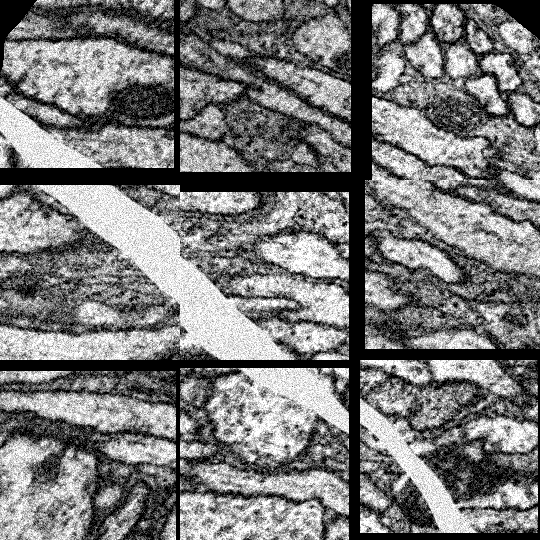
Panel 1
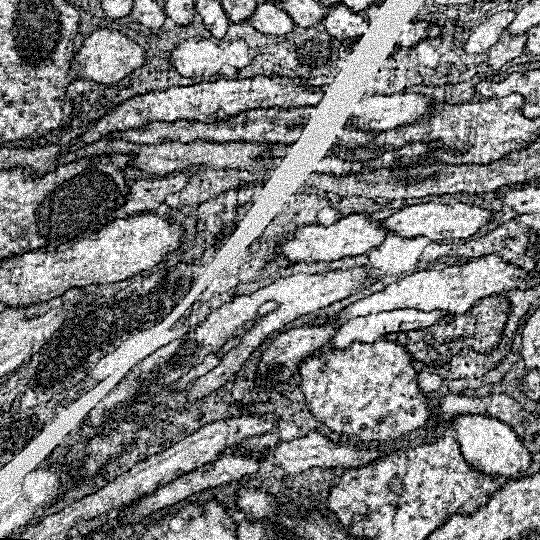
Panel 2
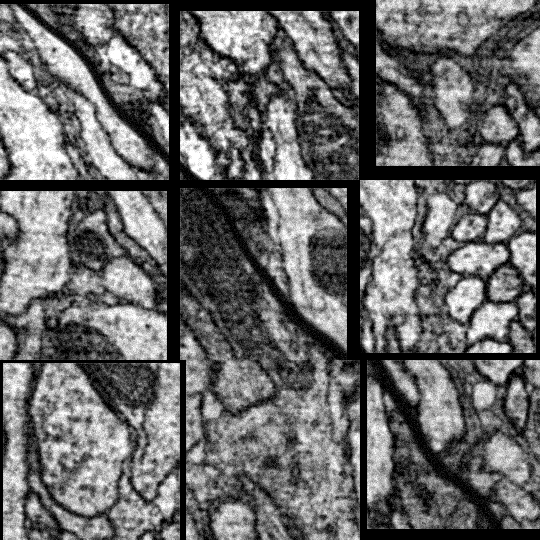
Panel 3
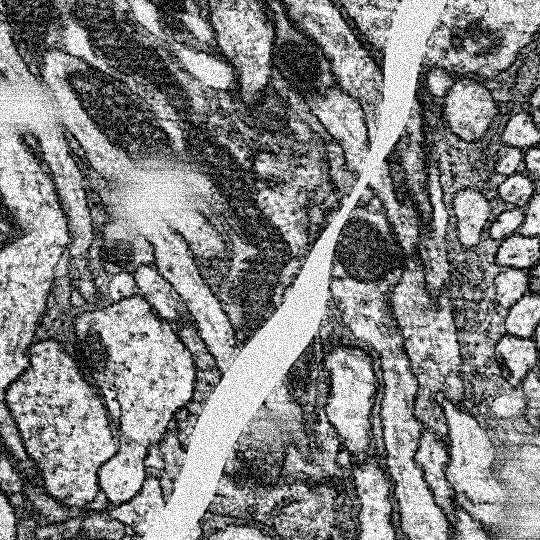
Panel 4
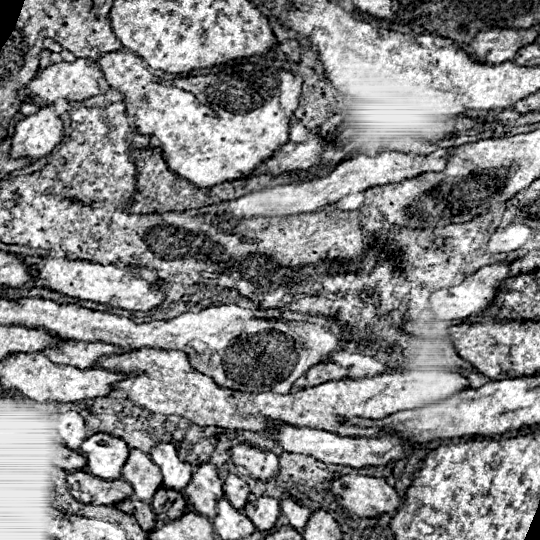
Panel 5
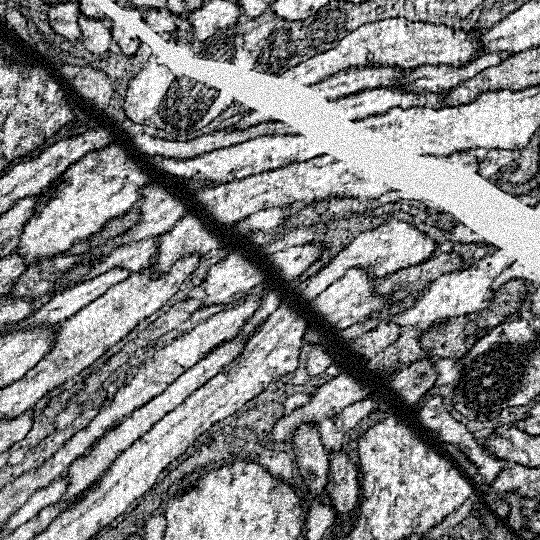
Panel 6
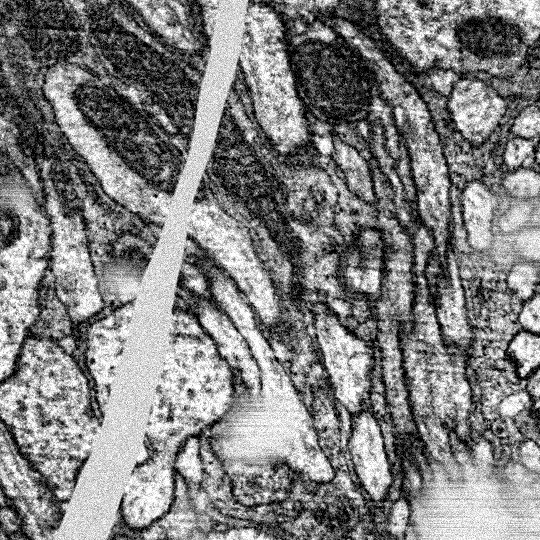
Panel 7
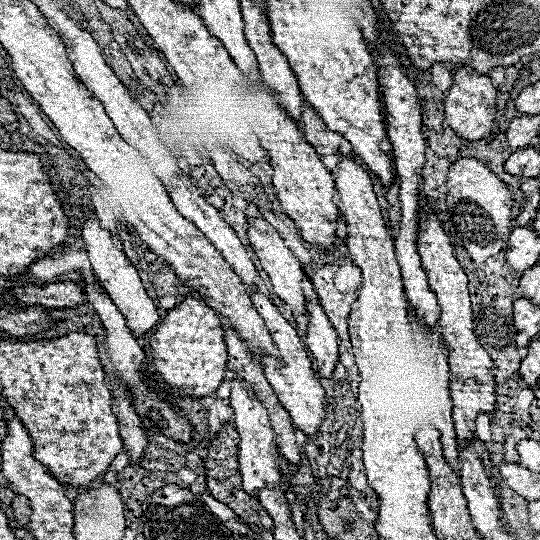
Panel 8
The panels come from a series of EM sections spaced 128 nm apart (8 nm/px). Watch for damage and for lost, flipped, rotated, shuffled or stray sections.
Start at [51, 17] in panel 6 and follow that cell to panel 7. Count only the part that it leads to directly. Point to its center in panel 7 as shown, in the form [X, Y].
[532, 124]

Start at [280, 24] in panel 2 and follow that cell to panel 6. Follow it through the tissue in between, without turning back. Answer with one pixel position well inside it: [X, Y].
[215, 13]

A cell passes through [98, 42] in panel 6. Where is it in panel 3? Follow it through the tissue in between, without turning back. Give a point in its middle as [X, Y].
[490, 155]

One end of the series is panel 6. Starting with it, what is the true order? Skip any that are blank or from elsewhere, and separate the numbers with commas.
6, 8, 1, 2, 7, 4, 5, 3

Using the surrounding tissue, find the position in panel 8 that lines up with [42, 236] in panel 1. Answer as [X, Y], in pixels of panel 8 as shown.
[193, 67]

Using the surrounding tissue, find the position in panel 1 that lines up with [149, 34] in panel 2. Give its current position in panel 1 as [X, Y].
[295, 1]

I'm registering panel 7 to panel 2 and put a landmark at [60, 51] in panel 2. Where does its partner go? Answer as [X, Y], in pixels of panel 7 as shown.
[483, 61]

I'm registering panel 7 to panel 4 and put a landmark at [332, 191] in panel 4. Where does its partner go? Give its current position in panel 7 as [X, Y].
[349, 197]

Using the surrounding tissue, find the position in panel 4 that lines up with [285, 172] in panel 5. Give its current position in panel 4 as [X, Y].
[155, 283]

